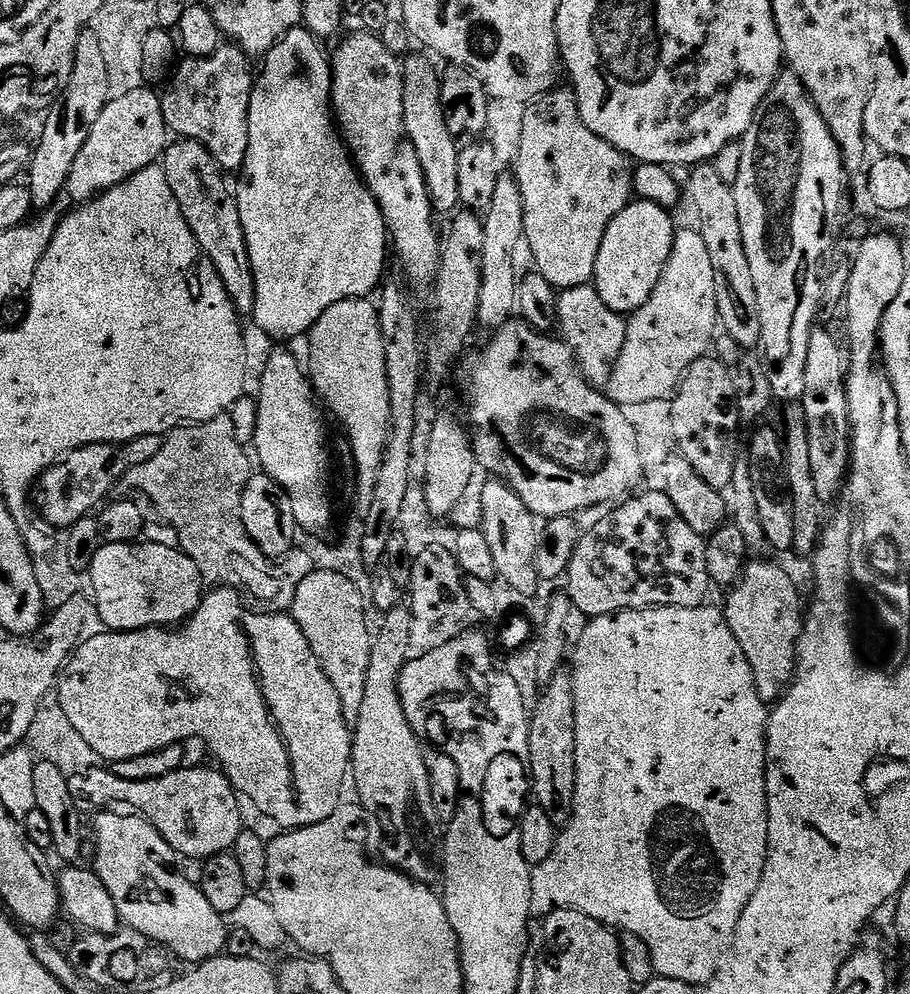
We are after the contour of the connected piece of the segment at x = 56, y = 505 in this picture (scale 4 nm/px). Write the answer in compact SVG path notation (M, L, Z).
M87 444L69 452L62 462L48 468L34 486L34 506L43 520L54 528L67 530L97 509L127 472L128 461L121 452L113 444Z

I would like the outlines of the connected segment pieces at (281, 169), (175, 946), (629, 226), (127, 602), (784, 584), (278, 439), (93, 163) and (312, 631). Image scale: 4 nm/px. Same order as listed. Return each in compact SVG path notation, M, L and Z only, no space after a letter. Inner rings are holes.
M301 26L292 28L268 51L263 57L264 69L259 69L252 85L250 110L248 111L248 125L250 126L250 142L246 150L242 177L244 181L240 189L235 189L236 209L238 218L242 218L242 230L246 234L246 246L250 254L252 277L256 287L256 305L251 314L254 324L270 336L275 342L296 340L299 336L307 337L312 329L321 323L320 319L329 311L335 309L338 302L343 300L363 300L371 297L381 287L384 276L384 263L390 260L390 237L388 228L384 225L384 215L378 202L365 186L363 178L356 170L356 165L334 123L334 109L332 107L332 66L329 53L324 53L325 45L321 43L313 32Z
M104 810L95 817L96 820L96 864L94 871L102 878L102 886L110 890L110 898L114 898L114 906L118 906L121 921L131 931L141 937L149 936L151 943L161 944L169 949L171 955L178 961L185 960L188 966L203 964L221 955L228 944L230 929L225 923L225 917L210 906L201 889L195 884L186 882L182 874L173 865L178 857L174 849L168 845L166 838L158 834L158 830L143 816L128 814L123 816L120 810Z
M637 199L629 202L610 222L598 250L594 277L596 292L602 302L610 306L610 310L621 314L637 312L646 298L654 294L654 286L658 286L658 278L662 278L662 270L666 270L666 262L678 231L677 225L672 225L668 216L671 216L669 209L662 205Z
M101 544L90 569L91 599L105 629L137 632L143 628L172 628L198 610L206 585L198 566L179 547L168 544Z
M754 560L729 591L733 592L722 604L722 611L734 638L738 638L738 646L742 646L742 654L746 654L746 662L750 662L758 694L766 702L775 702L787 692L796 675L796 650L806 616L791 574L768 560Z
M276 346L270 355L270 362L267 363L262 377L261 392L255 401L257 426L254 456L259 467L260 464L264 467L261 468L263 475L274 478L274 482L278 482L278 486L282 486L282 490L290 498L297 529L304 534L324 534L332 524L332 456L328 453L328 432L324 429L325 413L318 403L301 357L299 360L294 353L287 352L284 348L287 347Z
M145 86L121 96L112 96L102 114L98 114L98 122L90 126L90 138L86 138L82 150L78 150L78 158L74 158L74 166L68 175L66 196L76 200L72 202L87 202L138 174L138 170L146 170L163 157L164 150L170 143L170 133L162 114L160 96L151 91L154 92L151 87Z
M317 567L300 580L292 596L290 615L298 622L310 650L318 658L330 686L338 690L344 717L349 725L356 725L362 710L362 698L366 694L366 670L370 670L373 633L368 633L368 616L364 613L365 593L342 573Z

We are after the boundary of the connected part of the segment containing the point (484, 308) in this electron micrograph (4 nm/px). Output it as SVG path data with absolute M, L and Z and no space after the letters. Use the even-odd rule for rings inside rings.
M502 174L494 189L494 199L482 216L484 240L482 245L482 291L478 297L478 324L481 329L495 330L513 319L517 311L516 251L522 248L524 239L524 207L522 190L515 175Z

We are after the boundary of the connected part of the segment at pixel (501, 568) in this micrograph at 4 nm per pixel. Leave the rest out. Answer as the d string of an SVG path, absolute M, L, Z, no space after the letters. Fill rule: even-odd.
M495 478L487 481L489 484L480 492L480 521L478 527L483 532L486 542L494 557L494 566L501 577L507 577L513 582L537 579L535 552L540 545L541 533L538 531L537 517L514 494L512 487Z

